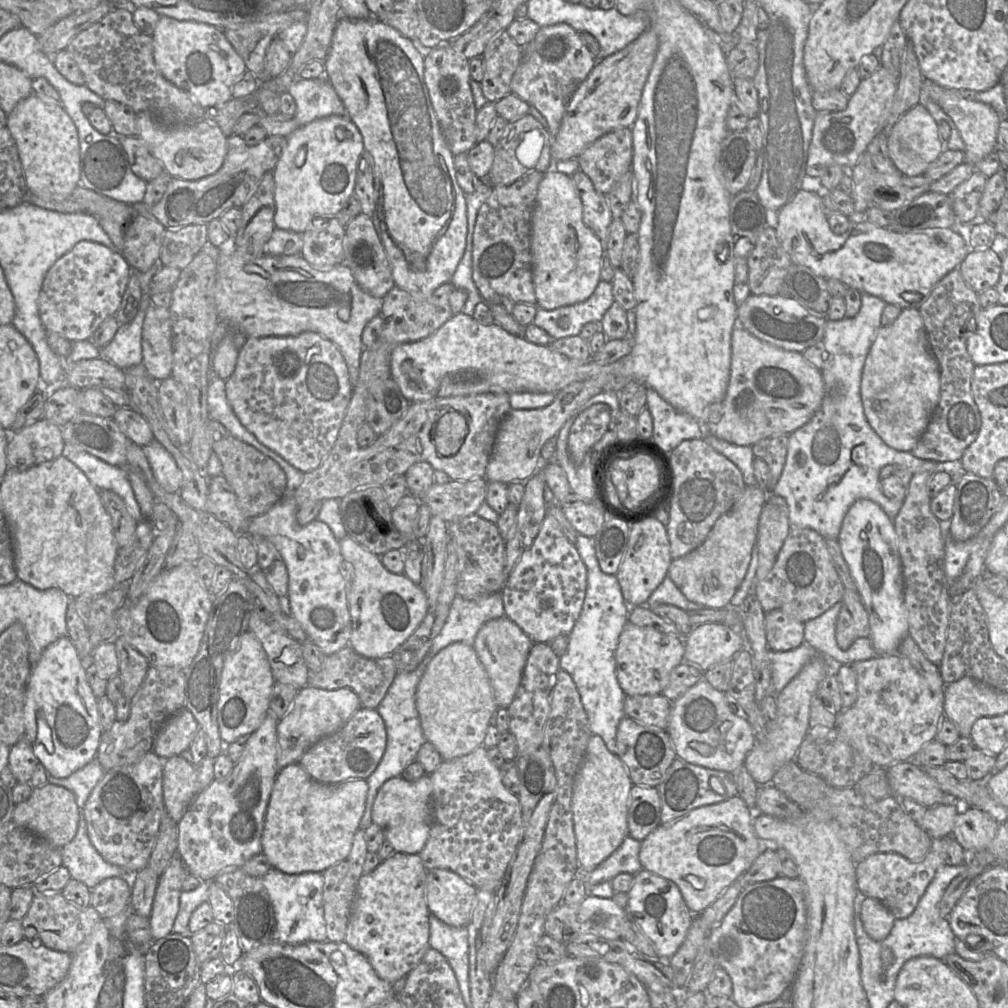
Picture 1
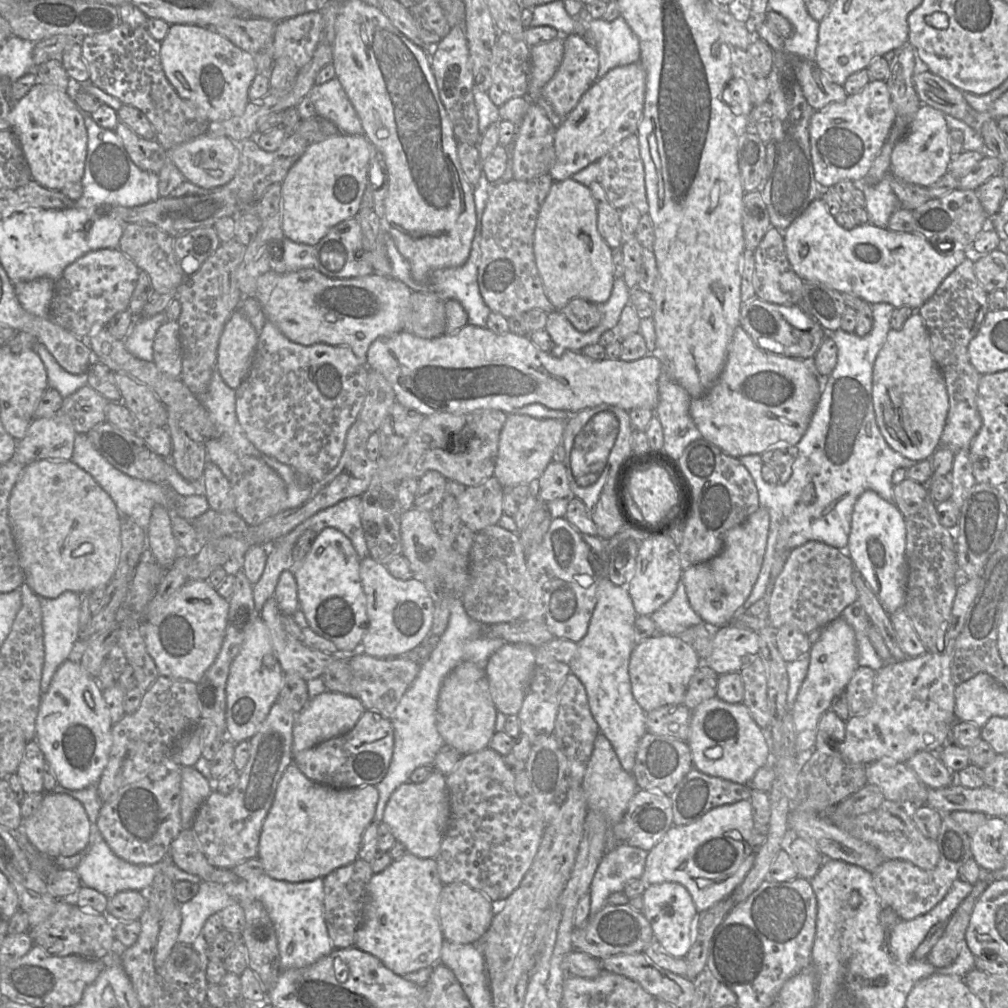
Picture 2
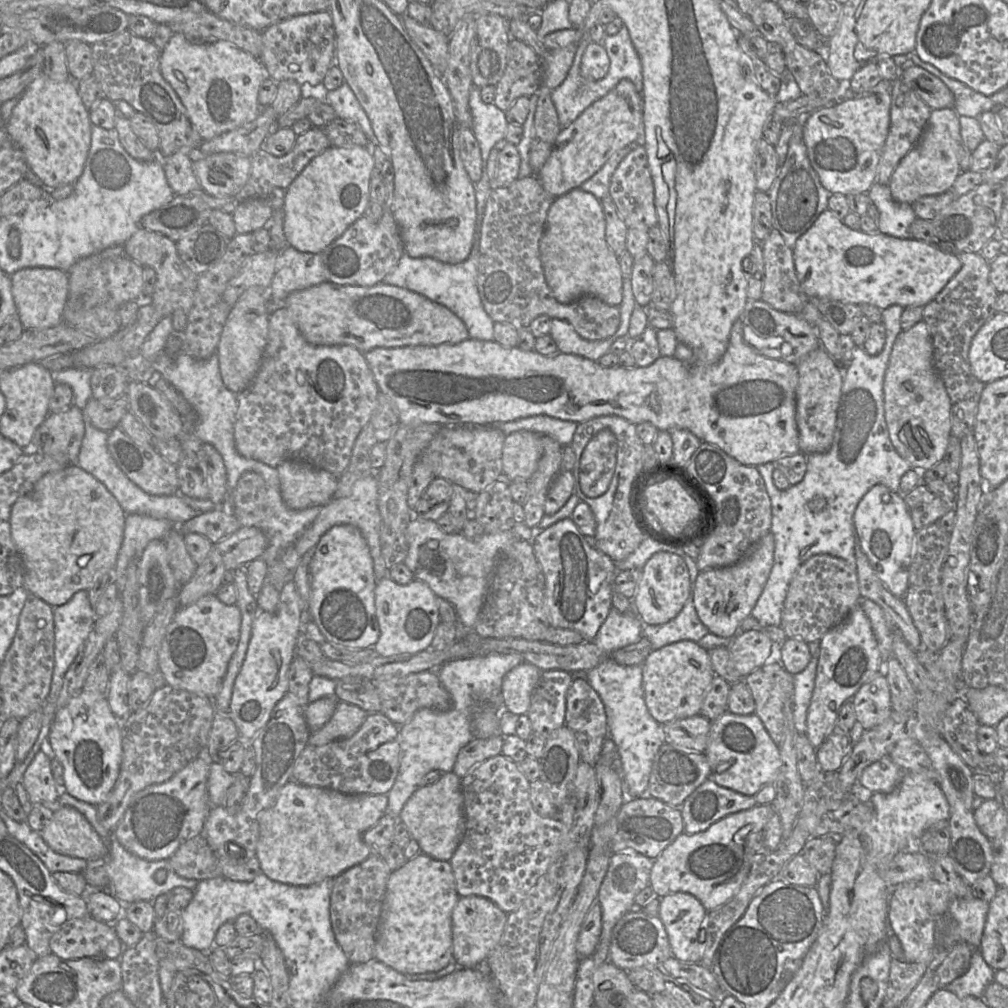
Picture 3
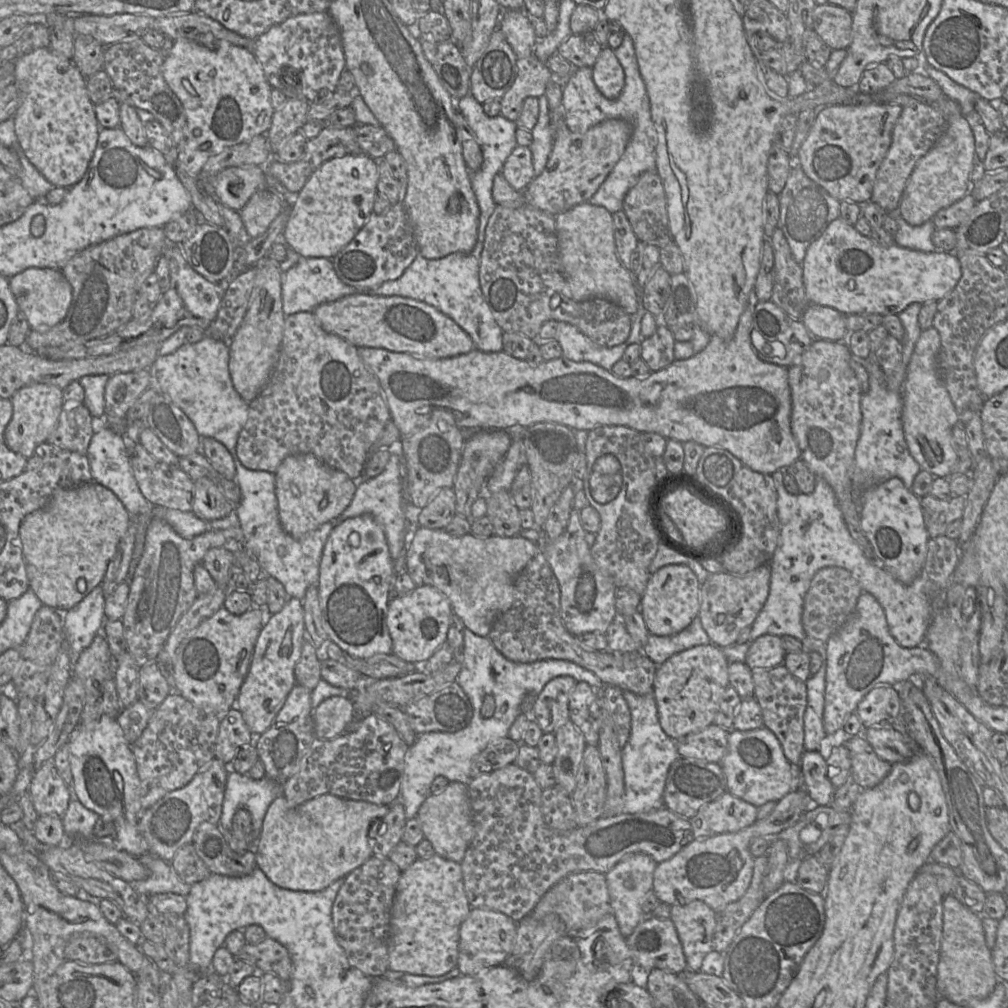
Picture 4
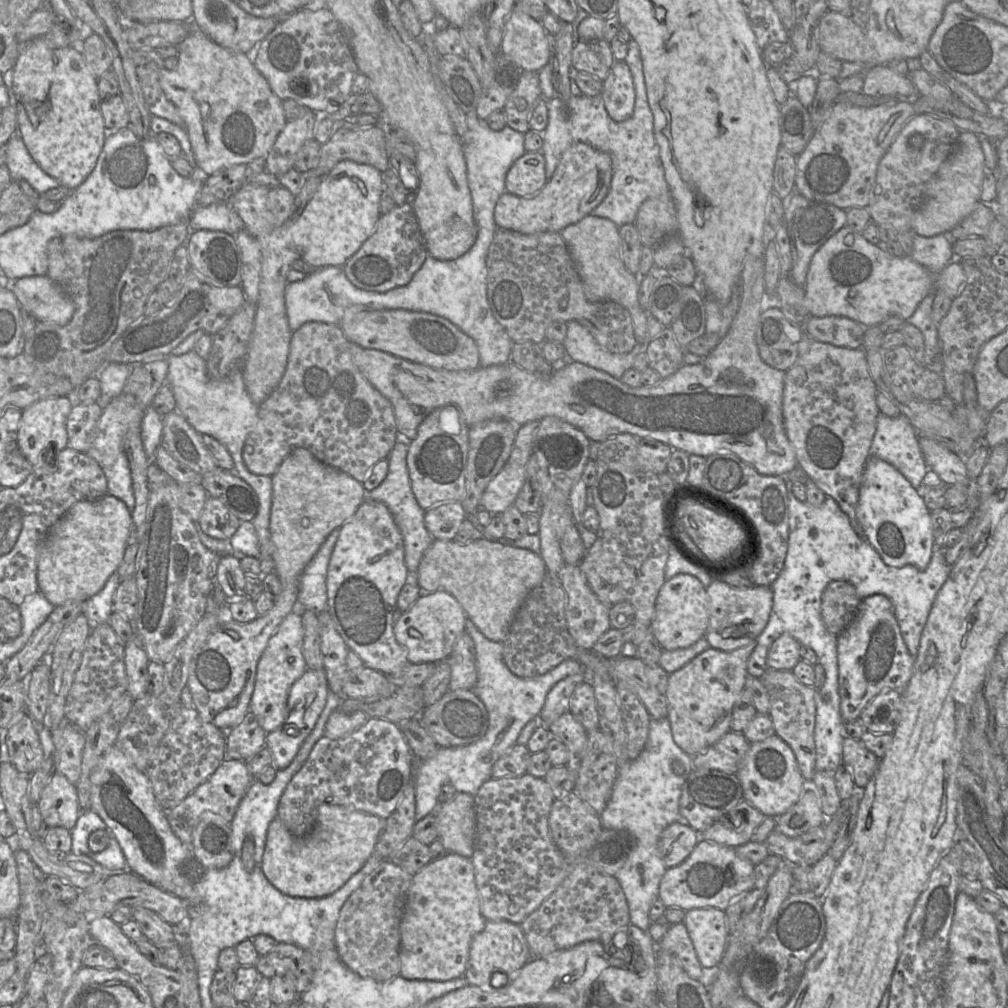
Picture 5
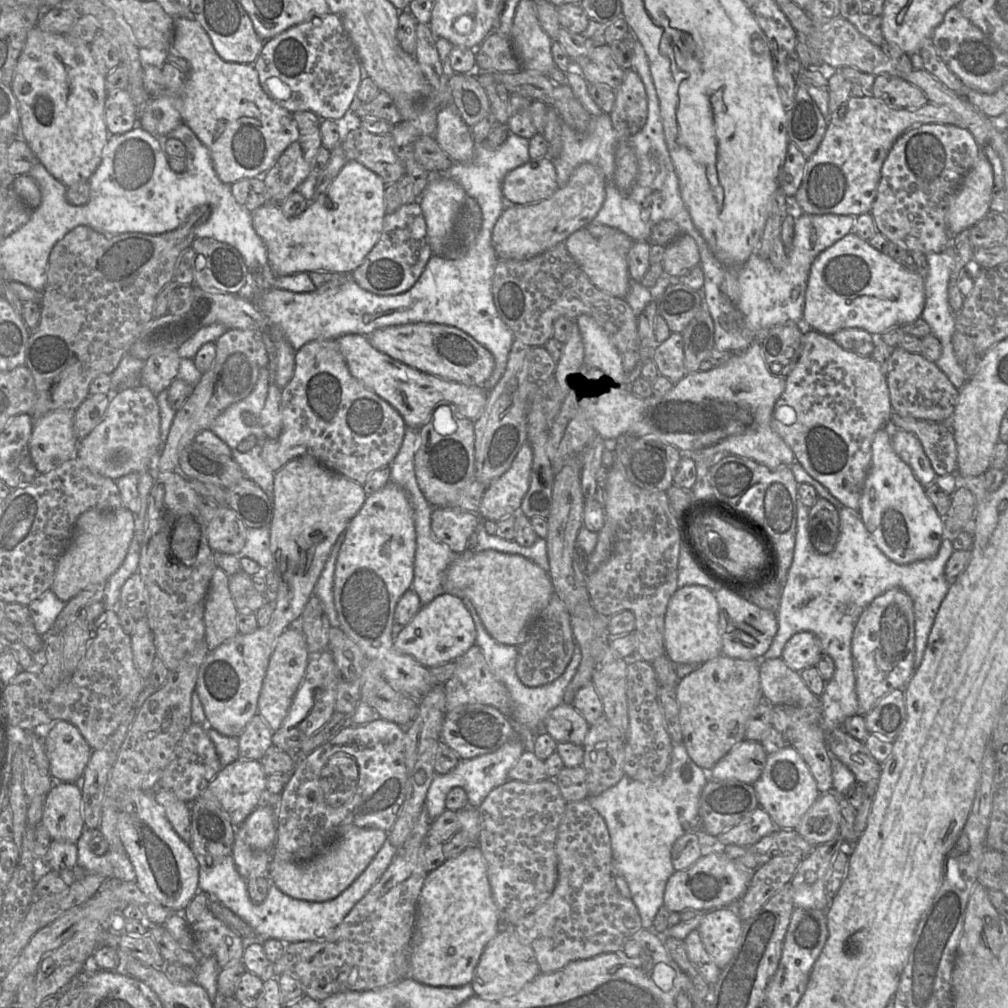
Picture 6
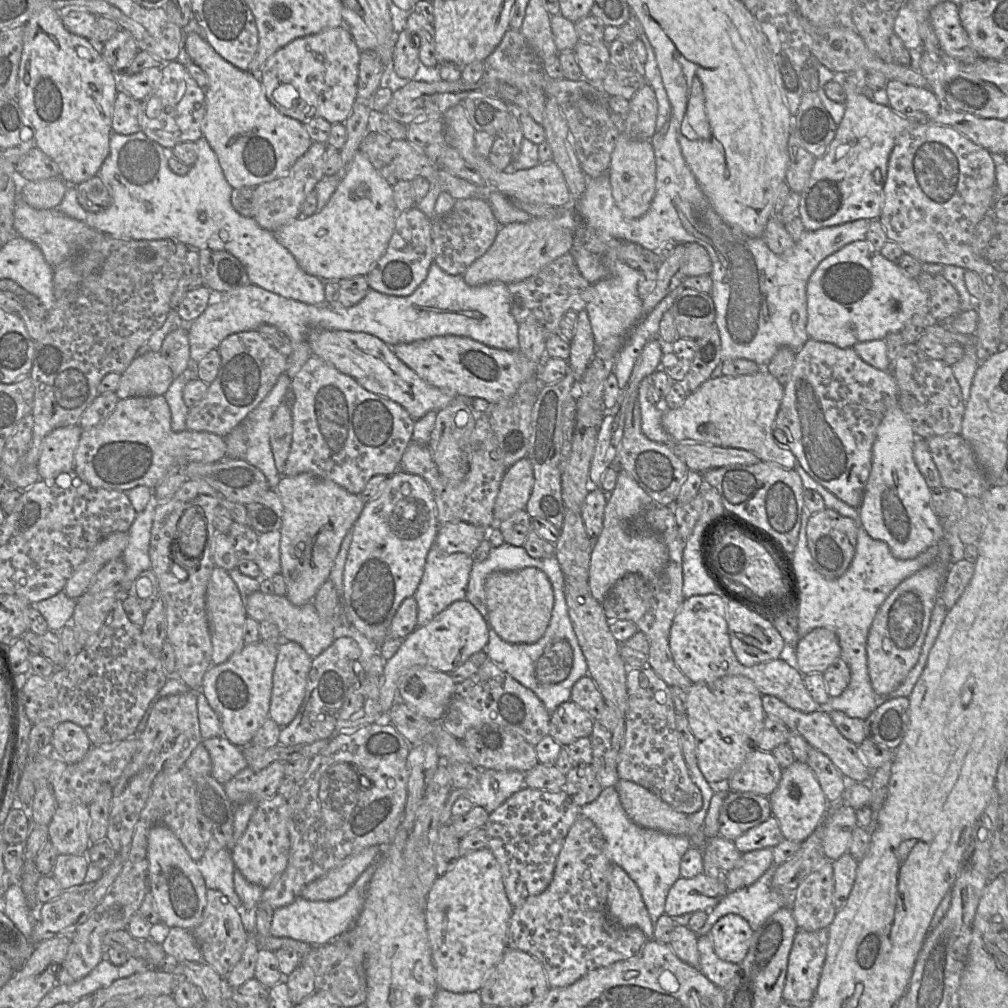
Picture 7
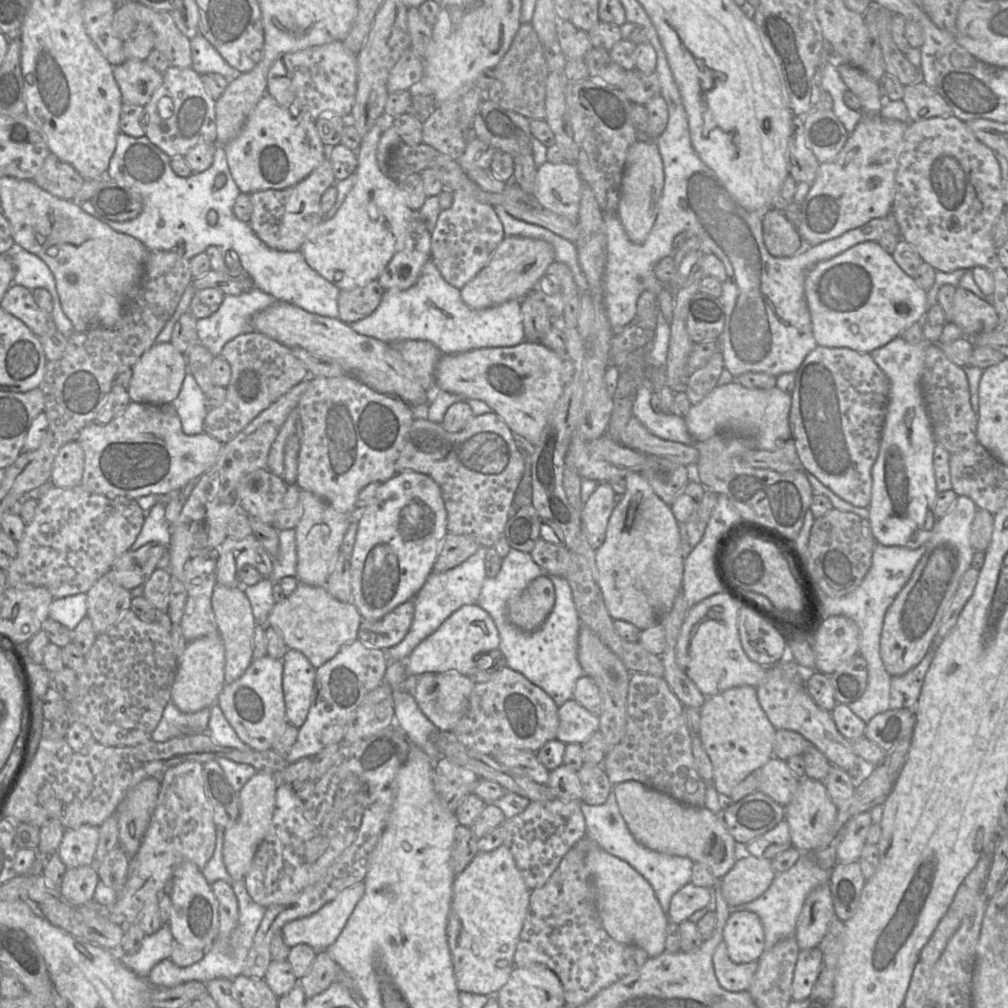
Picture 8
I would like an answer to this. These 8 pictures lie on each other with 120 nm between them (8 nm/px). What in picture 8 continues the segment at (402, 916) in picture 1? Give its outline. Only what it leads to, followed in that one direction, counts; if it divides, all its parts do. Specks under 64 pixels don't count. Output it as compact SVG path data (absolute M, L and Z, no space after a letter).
M508 847L478 852L453 882L447 922L448 945L459 992L494 996L510 979L514 954L527 915L531 891Z

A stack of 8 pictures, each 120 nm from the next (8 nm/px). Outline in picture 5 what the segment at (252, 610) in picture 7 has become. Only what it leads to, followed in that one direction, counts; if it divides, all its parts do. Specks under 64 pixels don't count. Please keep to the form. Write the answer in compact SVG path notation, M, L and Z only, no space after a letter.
M233 555L220 556L216 584L221 587L226 598L247 596L245 593L246 575L240 565L240 561Z

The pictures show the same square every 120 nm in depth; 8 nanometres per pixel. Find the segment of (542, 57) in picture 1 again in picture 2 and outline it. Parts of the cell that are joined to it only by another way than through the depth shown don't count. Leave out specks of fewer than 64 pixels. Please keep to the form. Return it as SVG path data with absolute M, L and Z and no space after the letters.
M578 33L564 37L564 52L561 64L551 80L542 88L541 96L552 106L554 112L564 119L576 107L585 92L596 82L599 70L599 56Z

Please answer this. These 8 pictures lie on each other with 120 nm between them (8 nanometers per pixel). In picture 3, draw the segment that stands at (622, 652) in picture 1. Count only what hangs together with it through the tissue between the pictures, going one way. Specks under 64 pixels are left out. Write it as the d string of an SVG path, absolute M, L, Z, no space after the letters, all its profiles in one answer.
M682 640L653 650L642 664L645 703L661 725L700 715L701 707L715 676L708 650L696 642Z

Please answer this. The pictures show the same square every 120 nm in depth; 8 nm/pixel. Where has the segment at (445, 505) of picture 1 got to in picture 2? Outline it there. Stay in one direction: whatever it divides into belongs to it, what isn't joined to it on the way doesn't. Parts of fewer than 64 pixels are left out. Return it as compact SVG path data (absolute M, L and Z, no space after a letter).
M495 477L476 486L468 486L456 497L460 519L475 532L497 525L503 512L505 488Z

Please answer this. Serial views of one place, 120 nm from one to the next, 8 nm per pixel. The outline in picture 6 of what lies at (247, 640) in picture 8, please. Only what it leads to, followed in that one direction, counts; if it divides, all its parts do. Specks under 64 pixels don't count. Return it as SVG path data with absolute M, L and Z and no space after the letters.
M216 568L209 586L204 612L205 641L209 651L239 633L236 608L228 587L229 576Z

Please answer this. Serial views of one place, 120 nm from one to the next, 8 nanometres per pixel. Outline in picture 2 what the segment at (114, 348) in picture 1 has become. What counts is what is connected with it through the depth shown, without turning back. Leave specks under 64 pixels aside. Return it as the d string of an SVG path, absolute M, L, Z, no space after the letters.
M163 312L150 318L133 318L131 329L123 339L126 350L139 359L152 361L155 334L166 321L167 317Z

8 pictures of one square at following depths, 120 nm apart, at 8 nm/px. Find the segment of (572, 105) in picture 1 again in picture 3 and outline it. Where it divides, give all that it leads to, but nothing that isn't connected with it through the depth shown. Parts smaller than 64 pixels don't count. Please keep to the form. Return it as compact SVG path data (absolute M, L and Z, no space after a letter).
M622 79L604 97L586 108L569 126L561 129L550 157L536 175L554 198L579 188L620 149L642 141L643 99L634 84Z

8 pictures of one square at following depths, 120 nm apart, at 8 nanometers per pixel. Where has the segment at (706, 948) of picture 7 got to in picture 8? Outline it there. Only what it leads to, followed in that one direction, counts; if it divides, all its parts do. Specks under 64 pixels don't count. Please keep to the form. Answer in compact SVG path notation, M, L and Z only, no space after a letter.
M724 942L717 946L712 962L719 984L729 992L748 990L758 968L758 961L734 963Z

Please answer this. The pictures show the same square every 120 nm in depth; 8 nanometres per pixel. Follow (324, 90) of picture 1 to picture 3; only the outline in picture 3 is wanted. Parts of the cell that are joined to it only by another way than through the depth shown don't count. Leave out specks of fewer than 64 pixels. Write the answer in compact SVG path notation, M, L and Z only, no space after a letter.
M344 82L339 88L327 91L324 102L334 109L337 118L355 122L372 145L379 145L367 114L348 84Z

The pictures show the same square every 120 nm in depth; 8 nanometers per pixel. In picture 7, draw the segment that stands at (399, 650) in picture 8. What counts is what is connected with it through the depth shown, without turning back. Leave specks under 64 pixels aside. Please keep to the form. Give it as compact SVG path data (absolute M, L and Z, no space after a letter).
M433 544L428 551L421 581L413 595L417 602L417 627L429 623L451 603L465 599L474 559L465 553L448 554Z

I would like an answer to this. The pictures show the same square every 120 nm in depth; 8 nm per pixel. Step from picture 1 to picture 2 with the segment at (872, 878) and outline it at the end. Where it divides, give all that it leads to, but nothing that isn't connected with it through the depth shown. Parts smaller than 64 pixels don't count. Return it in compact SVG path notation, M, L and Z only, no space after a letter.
M943 814L936 843L939 860L932 870L923 870L900 859L887 859L872 873L874 888L882 904L895 911L901 920L914 919L934 908L945 897L952 883L959 878L960 867L973 858L971 834L965 832L949 814Z

